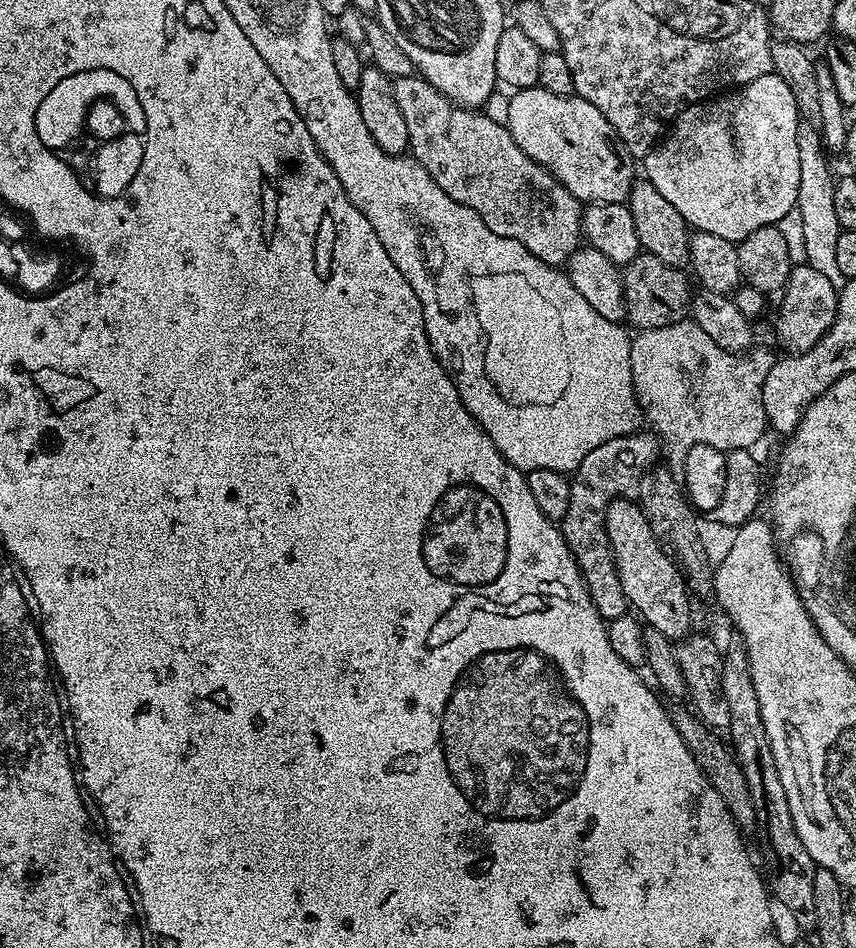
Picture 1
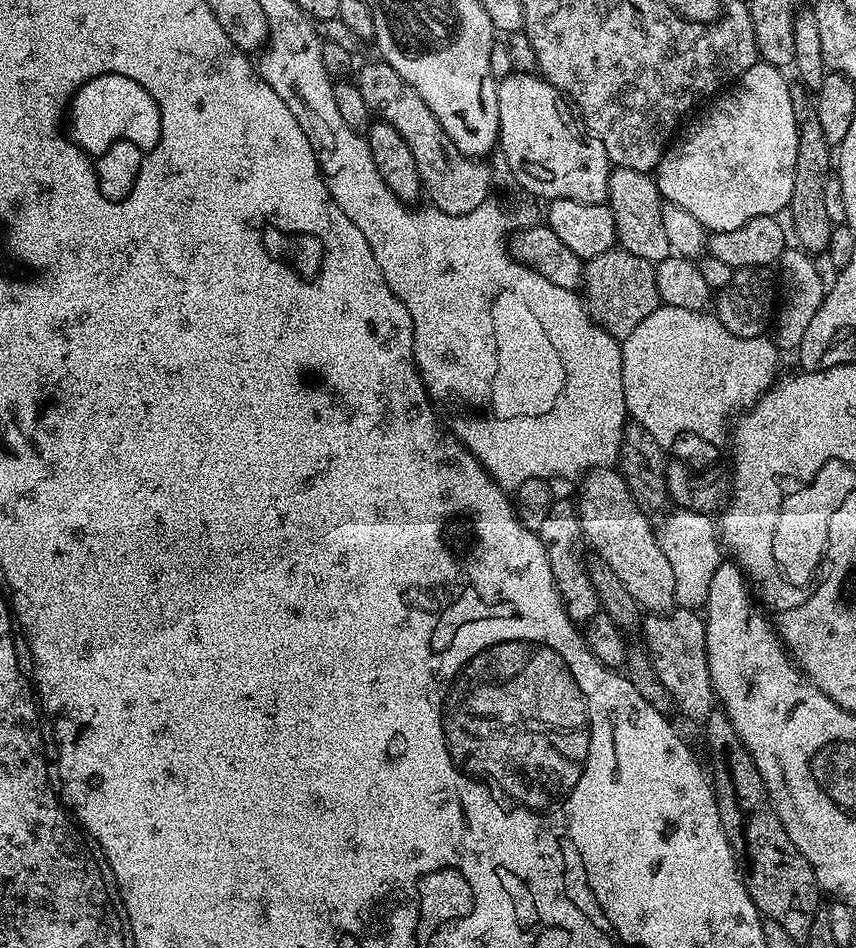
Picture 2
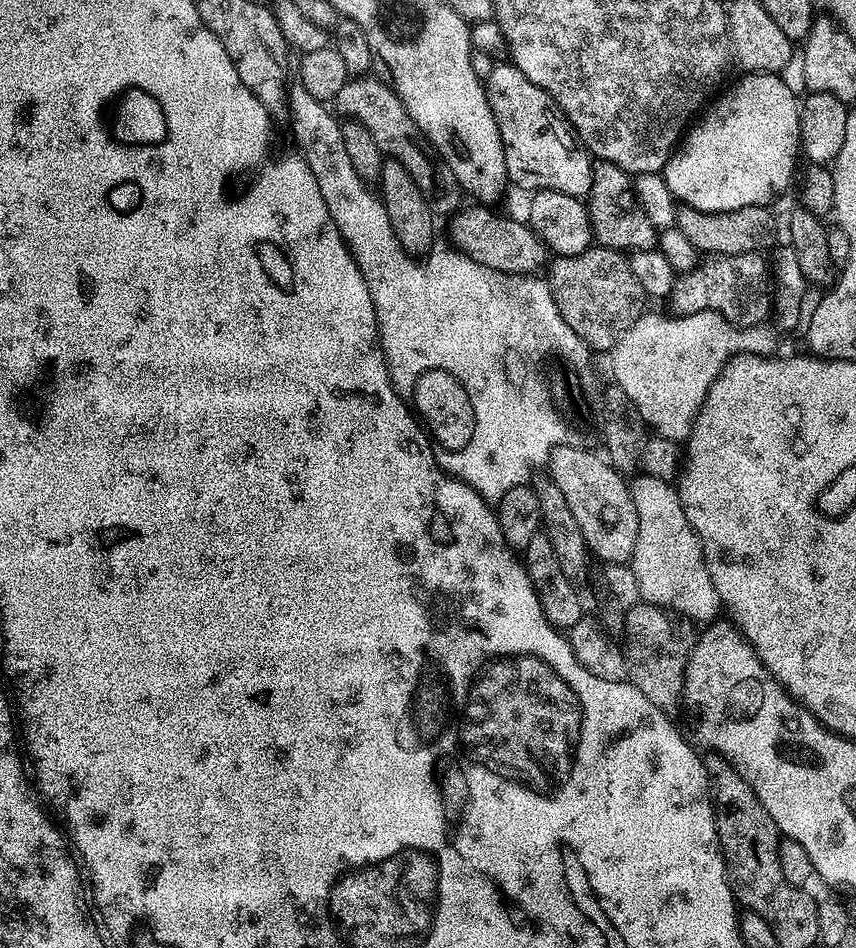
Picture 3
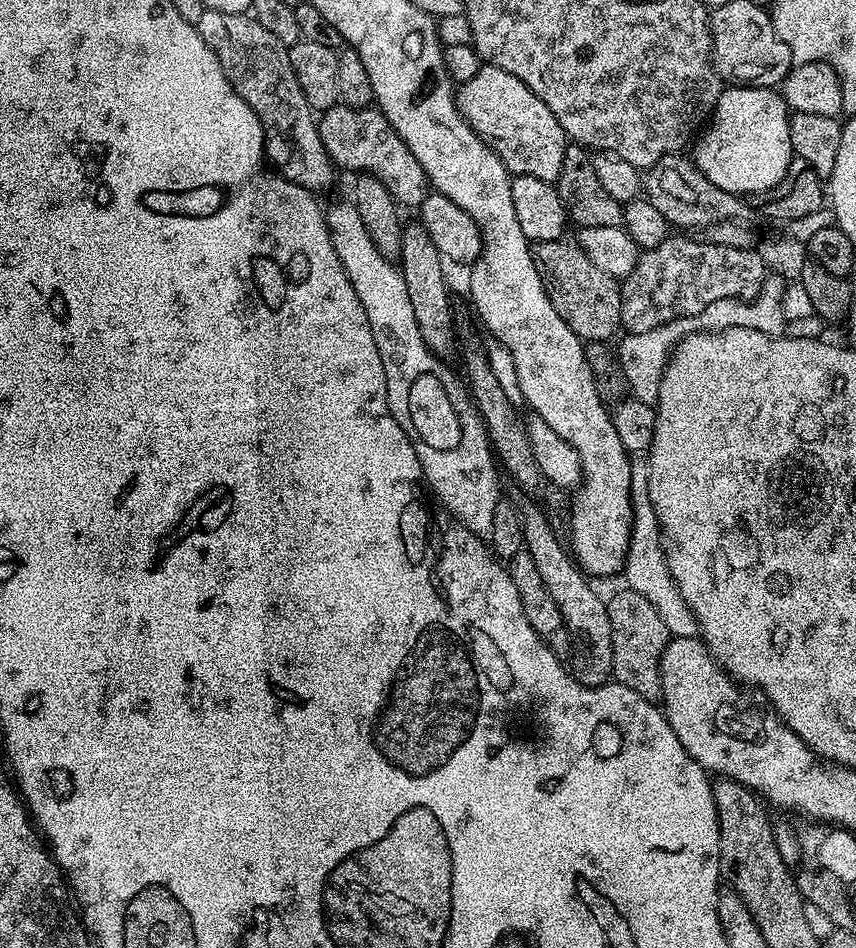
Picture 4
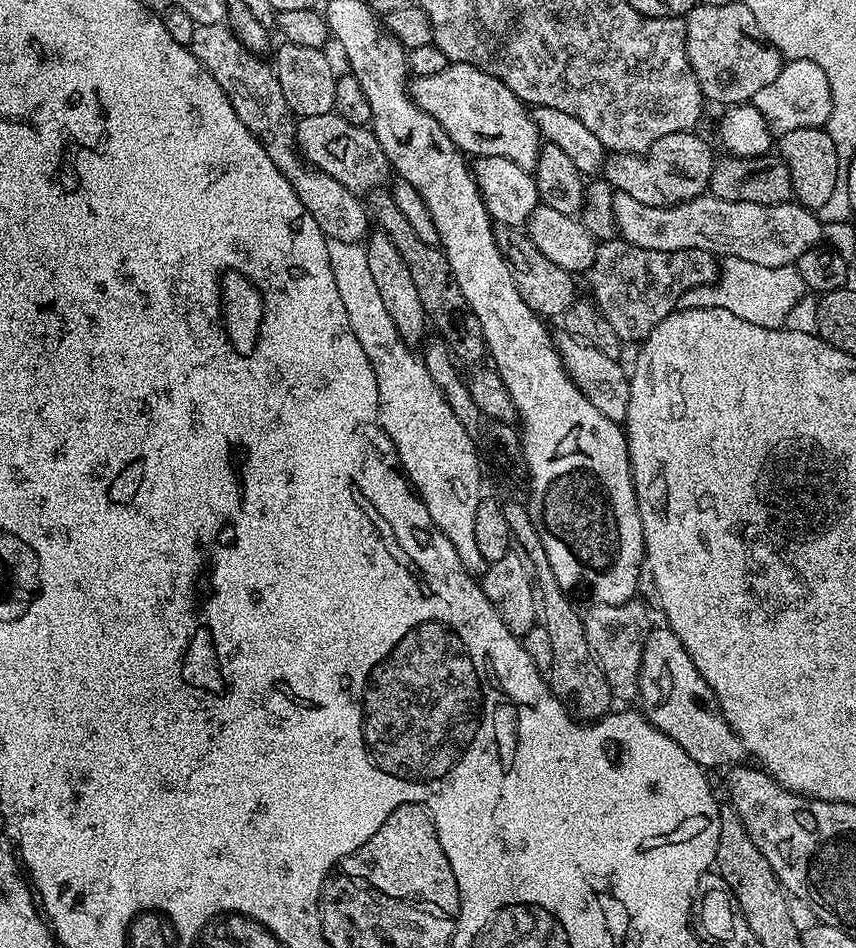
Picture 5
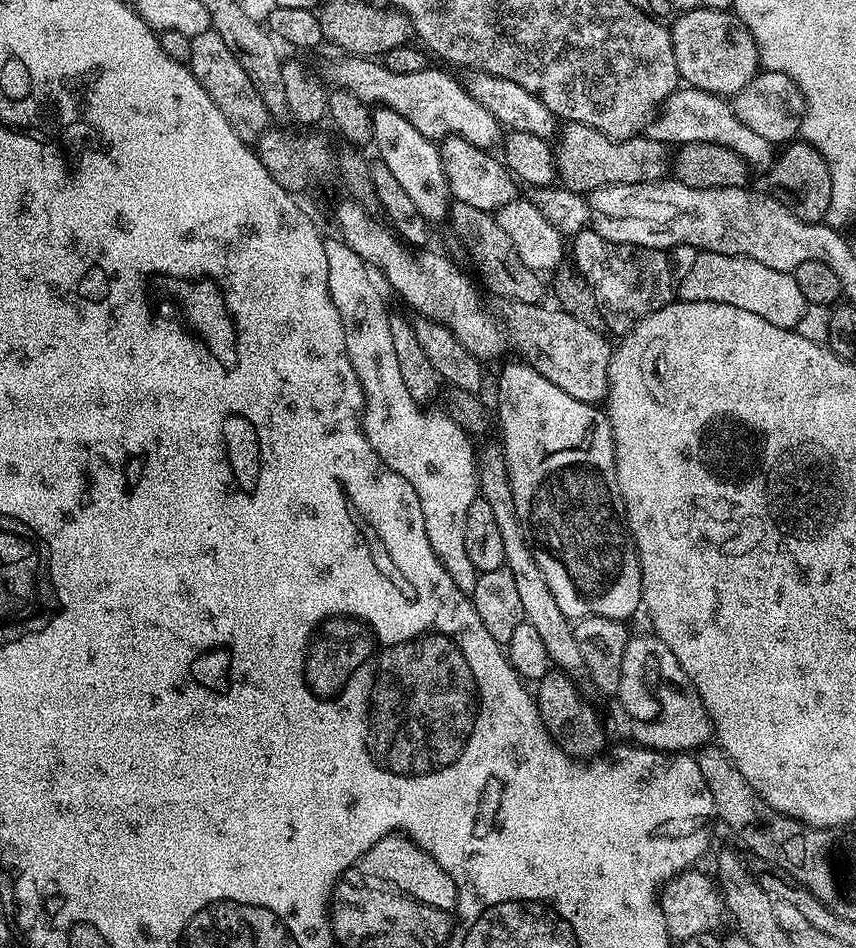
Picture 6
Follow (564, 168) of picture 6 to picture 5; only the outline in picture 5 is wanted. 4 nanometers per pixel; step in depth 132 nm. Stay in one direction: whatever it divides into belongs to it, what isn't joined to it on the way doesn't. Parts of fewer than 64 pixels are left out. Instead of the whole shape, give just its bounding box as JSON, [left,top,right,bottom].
[603,131,714,206]

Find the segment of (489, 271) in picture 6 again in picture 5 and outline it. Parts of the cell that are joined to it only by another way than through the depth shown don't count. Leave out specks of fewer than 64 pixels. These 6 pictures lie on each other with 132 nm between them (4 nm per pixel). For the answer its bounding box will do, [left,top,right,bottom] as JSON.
[496,224,578,318]

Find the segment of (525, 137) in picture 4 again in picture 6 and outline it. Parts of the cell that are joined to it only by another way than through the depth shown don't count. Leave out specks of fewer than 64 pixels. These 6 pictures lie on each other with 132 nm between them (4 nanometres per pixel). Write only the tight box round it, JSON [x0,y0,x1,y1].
[327,54,502,150]

